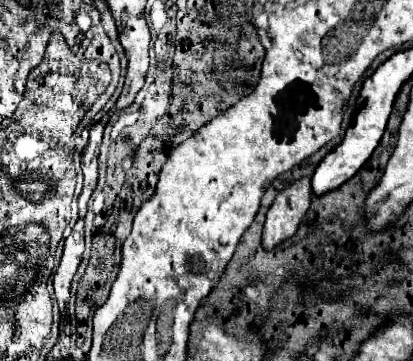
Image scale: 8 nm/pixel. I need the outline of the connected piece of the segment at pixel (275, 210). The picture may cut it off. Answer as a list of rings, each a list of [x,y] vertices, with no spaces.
[[[302,177],[286,185],[274,199],[272,207],[266,213],[266,225],[262,233],[264,249],[272,249],[284,239],[292,237],[306,215],[312,199],[310,177]]]

